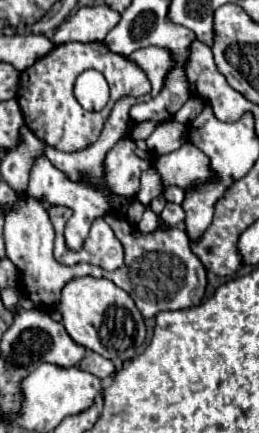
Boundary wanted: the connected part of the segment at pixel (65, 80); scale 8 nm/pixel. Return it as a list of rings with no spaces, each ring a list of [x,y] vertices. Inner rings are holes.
[[[64,43],[54,47],[46,57],[36,61],[30,69],[22,71],[18,105],[24,113],[26,125],[38,139],[42,139],[44,143],[50,143],[50,147],[54,149],[82,151],[100,137],[102,125],[106,117],[110,115],[110,109],[120,97],[146,95],[150,93],[150,89],[152,85],[146,73],[128,57],[122,57],[120,53],[106,49],[104,43]],[[86,69],[100,71],[110,85],[110,101],[102,111],[82,109],[76,97],[72,95],[72,85],[76,77]]]

